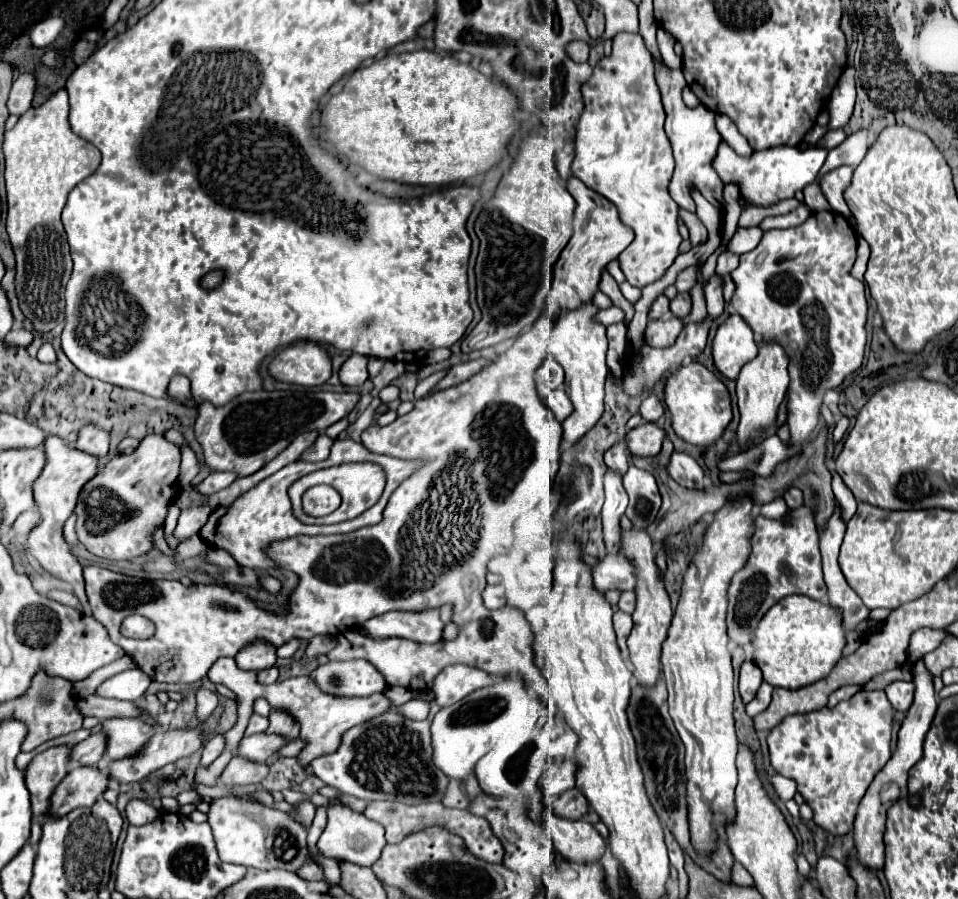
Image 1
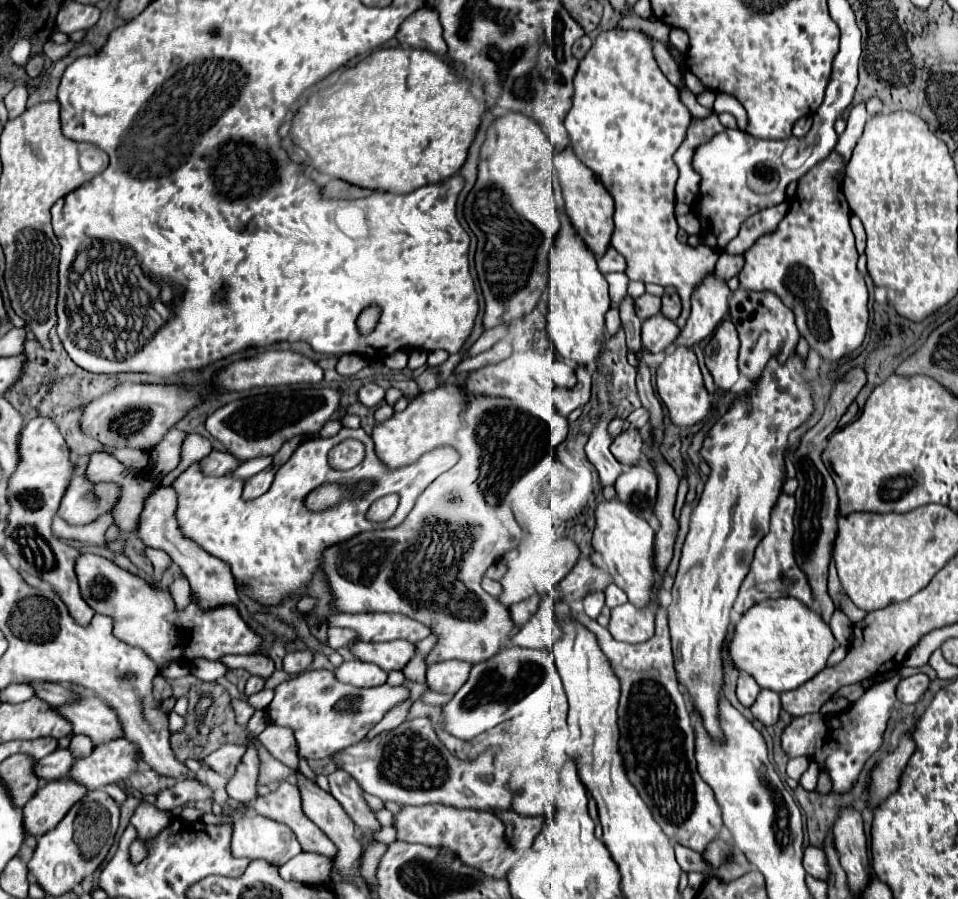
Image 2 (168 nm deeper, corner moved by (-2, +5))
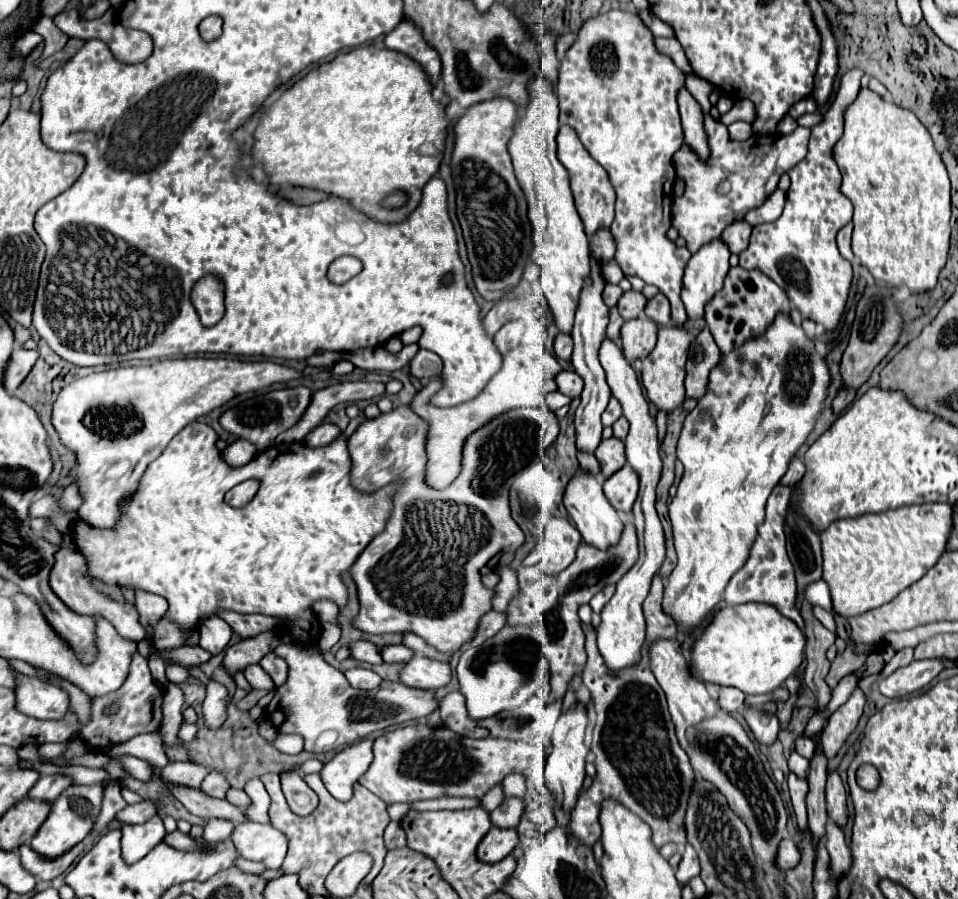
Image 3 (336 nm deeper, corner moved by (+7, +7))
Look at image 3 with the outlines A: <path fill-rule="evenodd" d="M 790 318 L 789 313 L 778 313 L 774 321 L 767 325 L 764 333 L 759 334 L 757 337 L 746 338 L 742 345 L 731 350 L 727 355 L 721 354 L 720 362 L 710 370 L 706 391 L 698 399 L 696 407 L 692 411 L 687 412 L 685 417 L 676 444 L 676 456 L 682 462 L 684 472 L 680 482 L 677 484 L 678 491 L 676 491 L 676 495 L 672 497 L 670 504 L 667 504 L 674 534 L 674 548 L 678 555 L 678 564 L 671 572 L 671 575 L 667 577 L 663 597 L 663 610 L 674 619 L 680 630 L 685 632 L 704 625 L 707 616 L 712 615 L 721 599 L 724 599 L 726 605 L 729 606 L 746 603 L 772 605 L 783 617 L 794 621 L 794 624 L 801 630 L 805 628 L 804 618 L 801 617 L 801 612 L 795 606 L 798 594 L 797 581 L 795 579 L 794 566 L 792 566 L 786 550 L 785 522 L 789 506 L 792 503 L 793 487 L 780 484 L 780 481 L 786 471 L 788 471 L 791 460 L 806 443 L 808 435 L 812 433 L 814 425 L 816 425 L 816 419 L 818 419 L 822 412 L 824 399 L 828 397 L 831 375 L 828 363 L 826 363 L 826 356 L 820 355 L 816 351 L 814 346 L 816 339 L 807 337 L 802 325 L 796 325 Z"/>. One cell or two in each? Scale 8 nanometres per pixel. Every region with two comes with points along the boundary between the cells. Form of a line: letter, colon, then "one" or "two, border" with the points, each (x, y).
A: two, border (779, 484), (767, 497), (764, 520), (758, 526), (746, 560), (727, 582), (722, 598)

